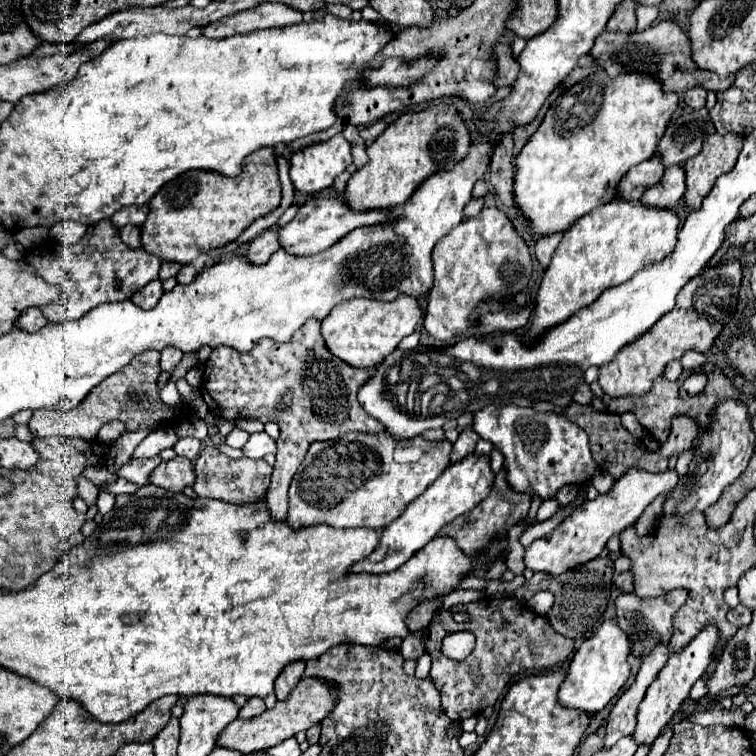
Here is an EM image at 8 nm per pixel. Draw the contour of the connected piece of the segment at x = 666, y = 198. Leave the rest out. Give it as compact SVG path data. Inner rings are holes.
M681 166L667 168L665 176L661 178L661 184L649 188L641 196L641 204L651 208L673 208L685 192L685 172Z

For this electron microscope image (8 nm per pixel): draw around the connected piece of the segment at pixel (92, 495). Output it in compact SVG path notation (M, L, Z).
M79 478L77 480L77 490L79 490L79 496L85 500L85 504L91 508L97 500L97 494L99 494L99 488L93 486L87 478Z

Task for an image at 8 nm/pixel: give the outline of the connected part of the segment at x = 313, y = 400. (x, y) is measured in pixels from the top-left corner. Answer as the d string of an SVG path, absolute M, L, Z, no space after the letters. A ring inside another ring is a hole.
M307 320L289 342L259 340L245 354L233 348L213 350L201 382L201 394L209 410L223 420L257 418L261 422L275 422L281 430L277 462L267 490L267 508L273 520L283 522L287 518L287 490L311 442L335 440L345 432L385 432L385 426L371 418L357 402L359 388L373 374L375 368L361 370L333 358L325 348L319 320Z

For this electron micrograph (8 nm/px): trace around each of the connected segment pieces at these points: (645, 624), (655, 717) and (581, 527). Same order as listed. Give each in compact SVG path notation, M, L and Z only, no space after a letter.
M673 590L667 596L659 596L659 598L639 598L633 592L631 594L619 594L615 598L617 624L629 634L635 656L649 654L659 642L669 644L671 628L673 628L673 616L675 616L677 608L685 602L685 598L687 598L685 590Z
M705 626L705 630L701 630L699 636L695 636L691 640L691 644L687 644L681 652L671 654L667 666L659 672L659 676L653 680L653 684L647 688L645 698L641 700L639 708L637 708L637 726L633 730L633 740L635 744L653 744L653 740L661 734L663 726L671 722L671 718L675 716L675 712L681 708L681 704L689 698L689 690L693 688L693 684L705 674L713 652L717 648L719 642L719 632L715 626Z
M629 470L625 476L621 476L613 490L605 496L599 496L595 500L587 500L583 506L579 506L567 520L561 522L547 538L535 540L527 552L525 552L525 566L533 572L545 572L549 576L559 576L575 566L581 566L593 558L597 558L605 542L613 536L623 532L623 528L629 528L637 522L637 518L643 514L643 510L663 492L669 492L677 486L679 476L675 470L667 470L663 474L651 474L641 470Z

